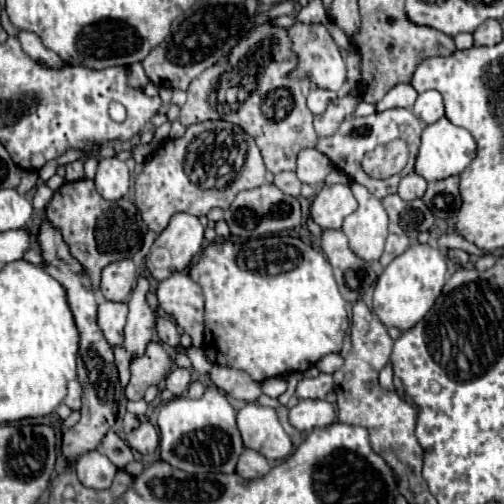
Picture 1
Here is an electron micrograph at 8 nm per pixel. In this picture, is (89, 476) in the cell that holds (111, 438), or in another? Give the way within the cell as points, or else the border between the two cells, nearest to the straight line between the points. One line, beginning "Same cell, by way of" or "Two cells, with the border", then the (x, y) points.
Two cells, with the border (97, 450), (106, 455), (119, 470)

